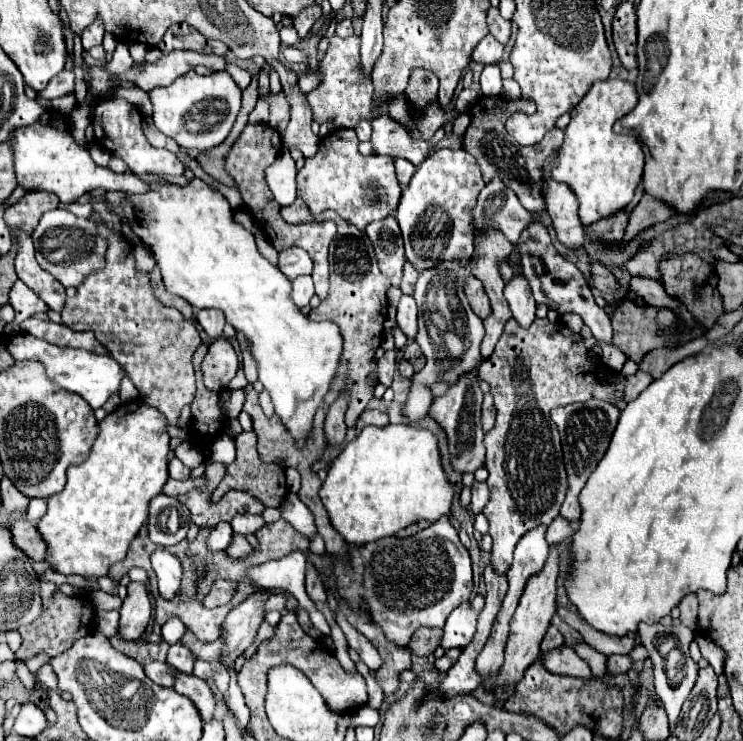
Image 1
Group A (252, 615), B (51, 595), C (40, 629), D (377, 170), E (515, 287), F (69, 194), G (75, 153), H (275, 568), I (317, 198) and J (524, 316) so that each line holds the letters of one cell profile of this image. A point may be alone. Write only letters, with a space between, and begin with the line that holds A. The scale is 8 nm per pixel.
A
B C
D I
E J
F G
H

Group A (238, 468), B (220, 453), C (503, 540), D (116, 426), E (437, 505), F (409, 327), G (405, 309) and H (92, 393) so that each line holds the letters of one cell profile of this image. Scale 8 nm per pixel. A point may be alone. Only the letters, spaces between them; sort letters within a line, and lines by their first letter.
A
B
C
D
E
F G
H

